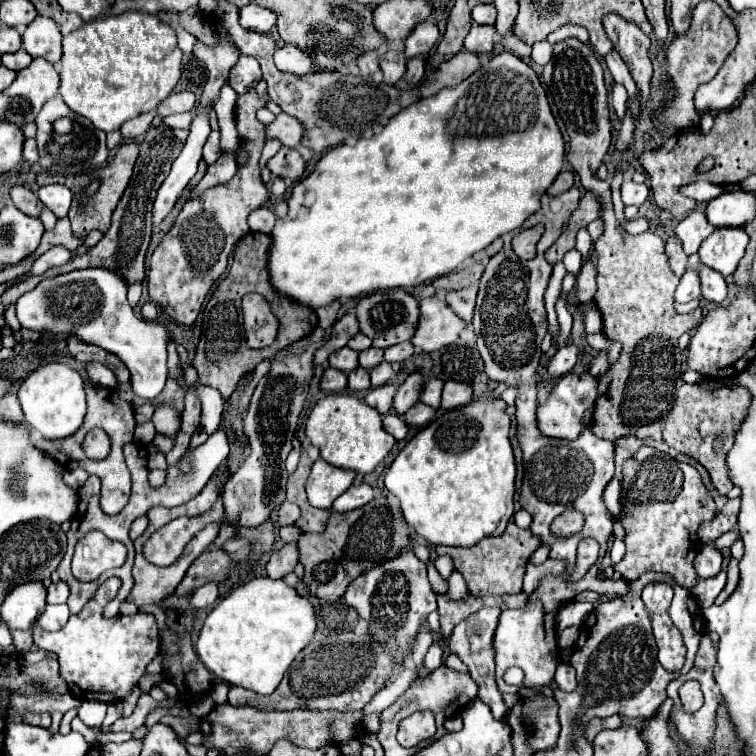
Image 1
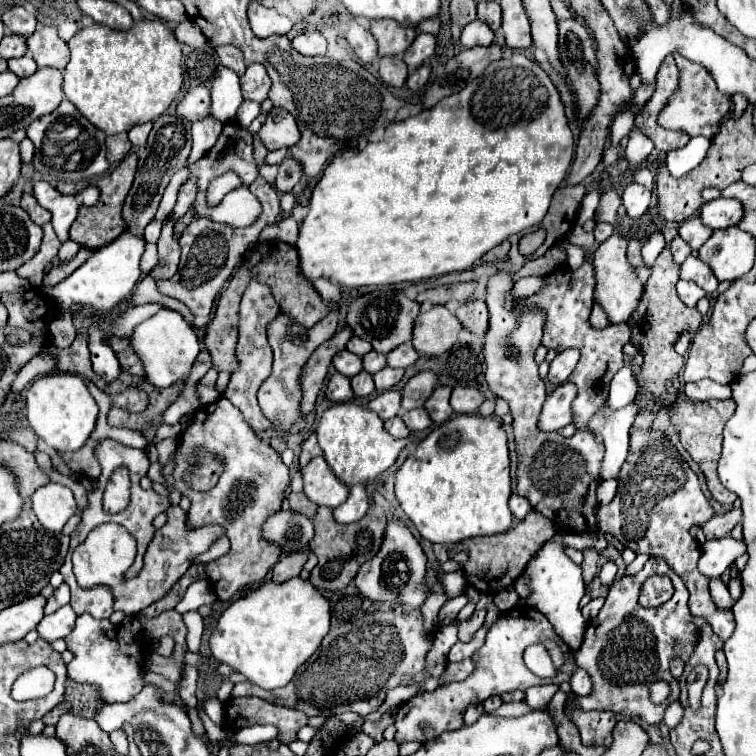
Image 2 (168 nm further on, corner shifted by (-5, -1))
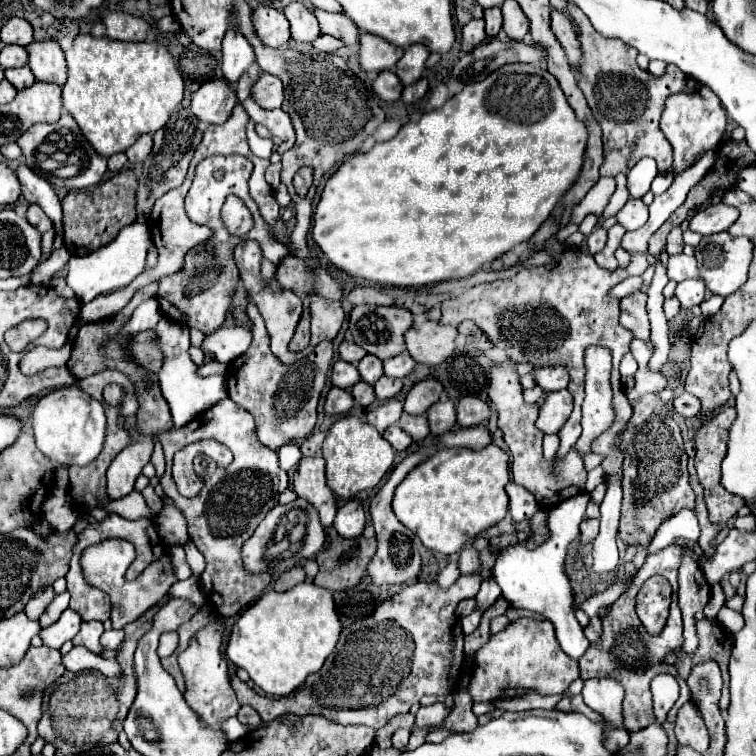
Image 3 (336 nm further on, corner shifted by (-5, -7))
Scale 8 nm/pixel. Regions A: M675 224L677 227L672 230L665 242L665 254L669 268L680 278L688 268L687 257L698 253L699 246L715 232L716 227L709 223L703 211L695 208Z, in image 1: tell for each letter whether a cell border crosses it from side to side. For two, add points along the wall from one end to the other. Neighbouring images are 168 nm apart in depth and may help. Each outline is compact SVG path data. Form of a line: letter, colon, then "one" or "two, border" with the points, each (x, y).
A: two, border (672, 233), (681, 242), (681, 248), (687, 256)

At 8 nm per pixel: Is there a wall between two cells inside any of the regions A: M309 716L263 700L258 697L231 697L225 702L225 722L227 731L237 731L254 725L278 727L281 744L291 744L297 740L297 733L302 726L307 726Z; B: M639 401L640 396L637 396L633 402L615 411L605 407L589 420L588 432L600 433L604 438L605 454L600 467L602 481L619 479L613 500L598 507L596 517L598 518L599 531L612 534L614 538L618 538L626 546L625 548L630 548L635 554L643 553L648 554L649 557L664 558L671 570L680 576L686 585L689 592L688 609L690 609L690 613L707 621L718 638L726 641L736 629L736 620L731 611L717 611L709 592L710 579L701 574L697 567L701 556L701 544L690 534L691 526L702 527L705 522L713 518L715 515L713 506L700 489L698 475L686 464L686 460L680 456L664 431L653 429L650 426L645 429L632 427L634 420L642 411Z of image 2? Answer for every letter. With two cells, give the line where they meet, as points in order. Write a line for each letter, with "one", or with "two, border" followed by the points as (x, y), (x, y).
A: one
B: two, border (633, 427), (628, 431), (628, 451), (619, 469), (619, 478)

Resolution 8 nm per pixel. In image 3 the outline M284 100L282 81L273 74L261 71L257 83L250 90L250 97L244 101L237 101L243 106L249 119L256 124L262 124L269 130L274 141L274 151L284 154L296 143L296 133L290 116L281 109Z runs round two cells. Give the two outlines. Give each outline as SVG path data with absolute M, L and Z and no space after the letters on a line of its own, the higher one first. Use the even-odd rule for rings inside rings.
M261 71L257 83L250 90L250 98L254 103L265 109L281 109L284 100L284 88L282 81L273 74Z
M248 97L244 101L237 101L237 105L243 106L249 119L256 124L262 124L269 130L274 141L274 151L284 154L296 143L296 133L290 116L282 109L265 109L254 103L254 99Z

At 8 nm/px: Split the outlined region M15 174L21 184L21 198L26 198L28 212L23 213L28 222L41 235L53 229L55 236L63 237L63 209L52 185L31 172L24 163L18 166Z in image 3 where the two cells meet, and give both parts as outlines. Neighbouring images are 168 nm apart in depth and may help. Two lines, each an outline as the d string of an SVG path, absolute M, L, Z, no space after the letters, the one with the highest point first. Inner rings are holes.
M24 163L15 170L16 177L21 184L21 198L26 198L26 204L37 204L44 210L44 214L53 222L55 236L63 237L63 209L61 200L55 189L41 176L31 172Z
M27 204L27 211L24 211L25 218L28 219L28 222L40 232L40 234L44 234L51 229L53 229L53 222L44 214L44 210L40 208L37 204Z

